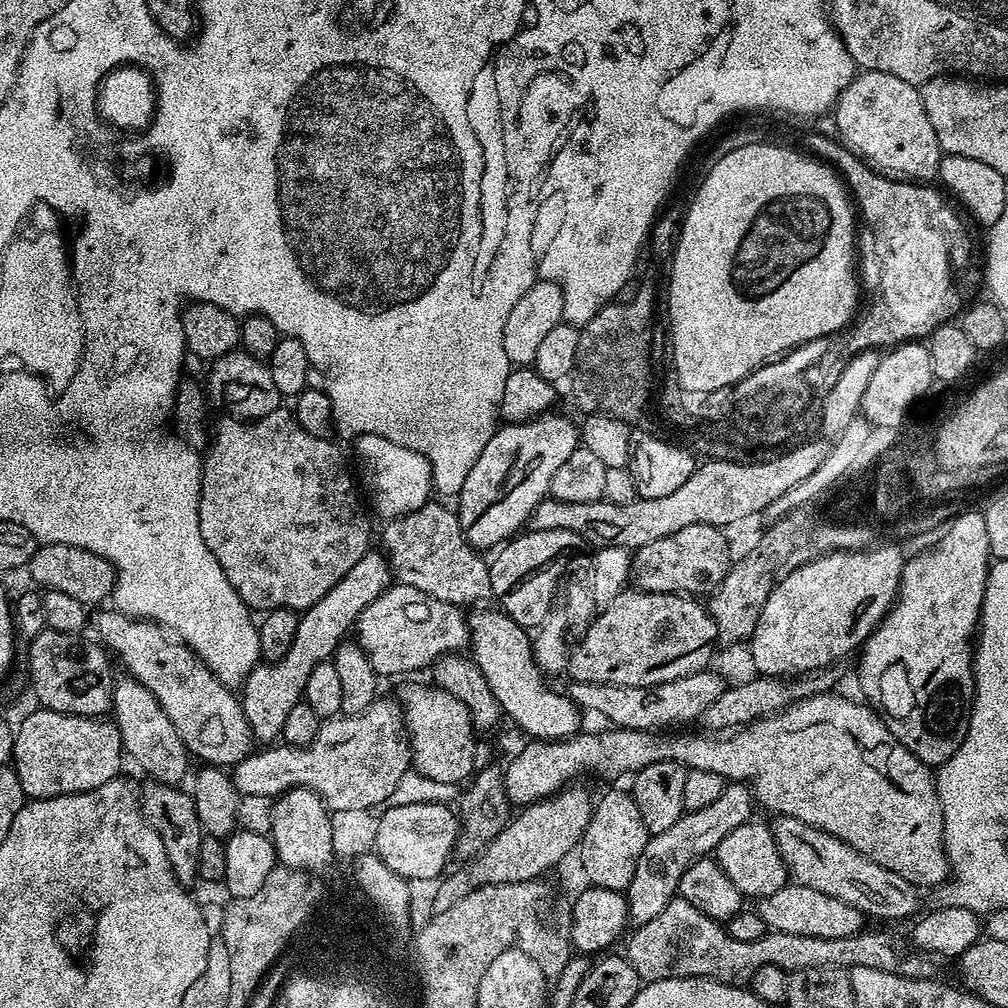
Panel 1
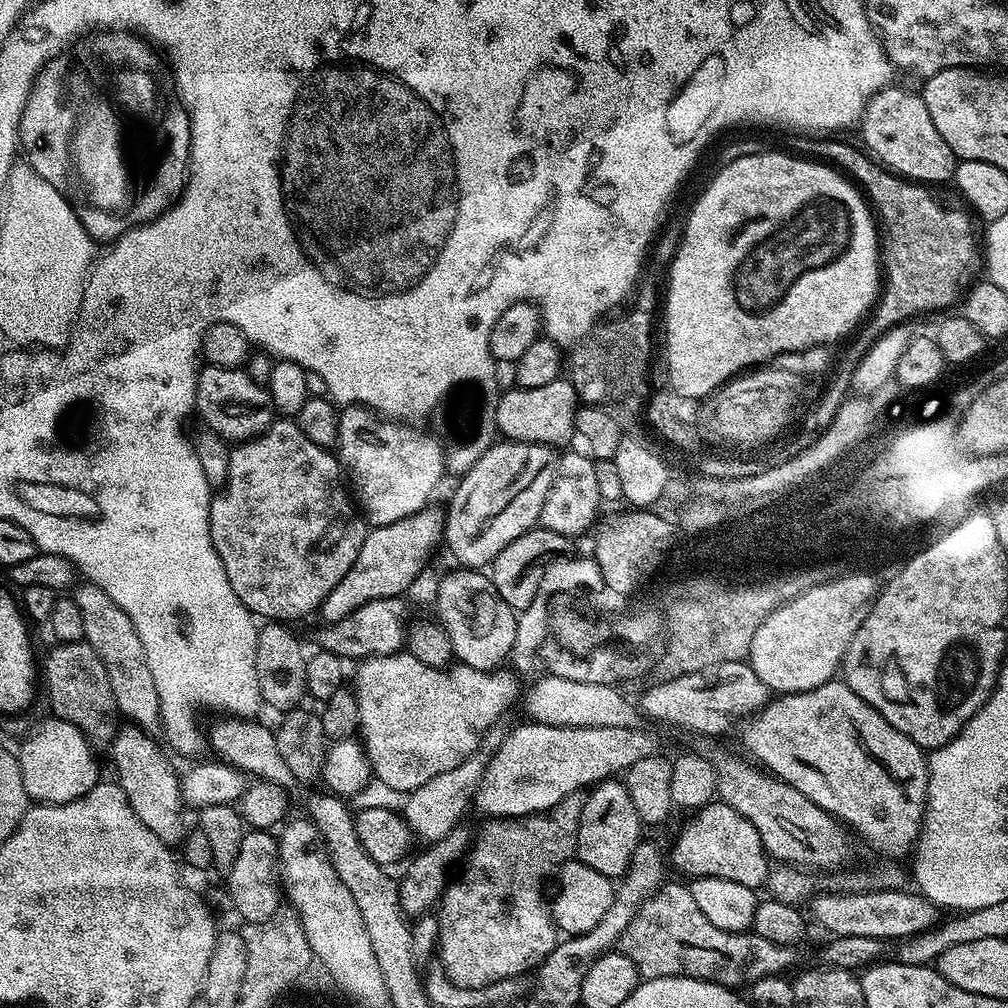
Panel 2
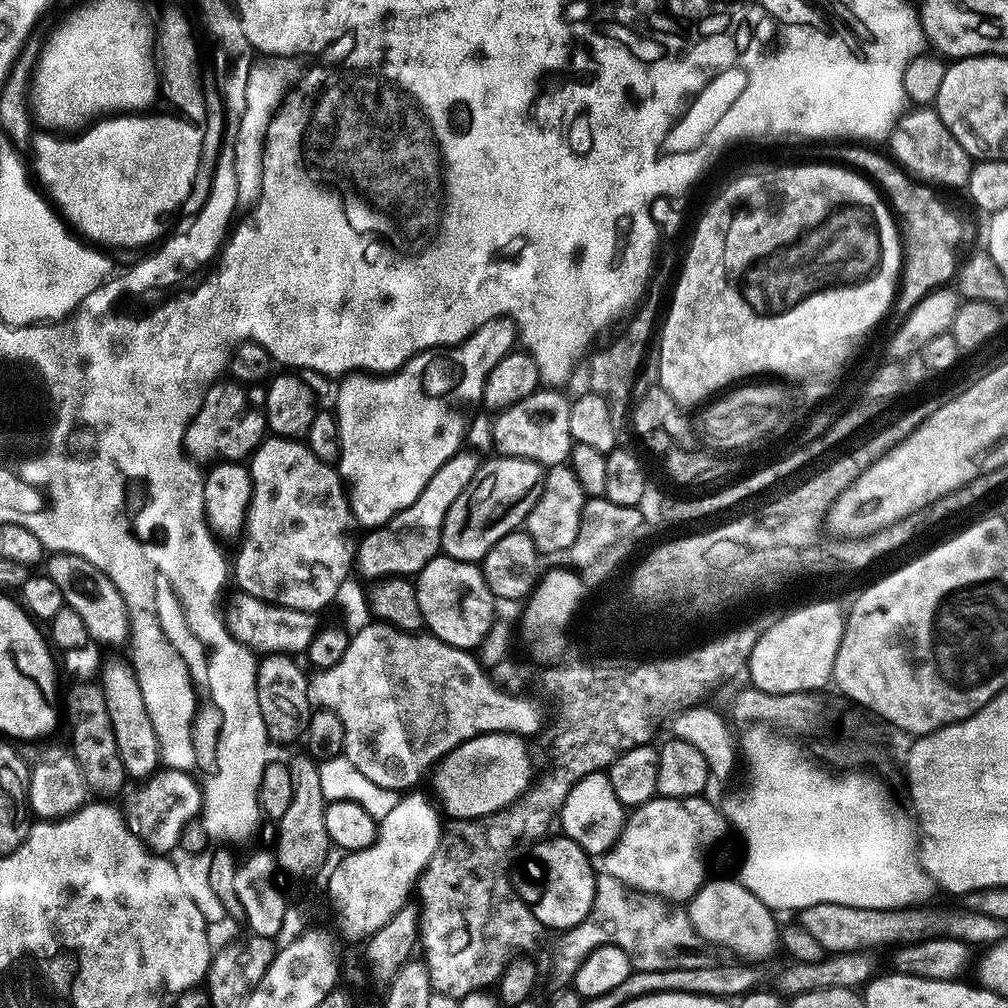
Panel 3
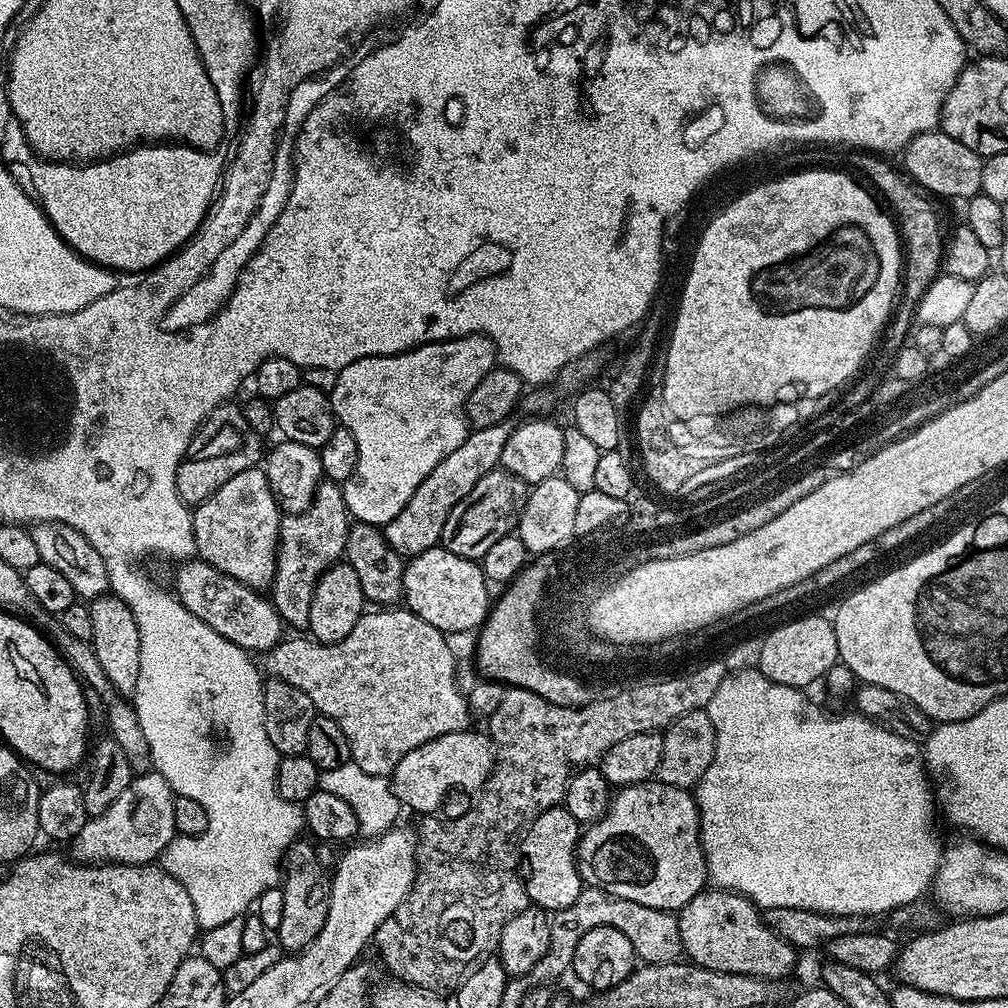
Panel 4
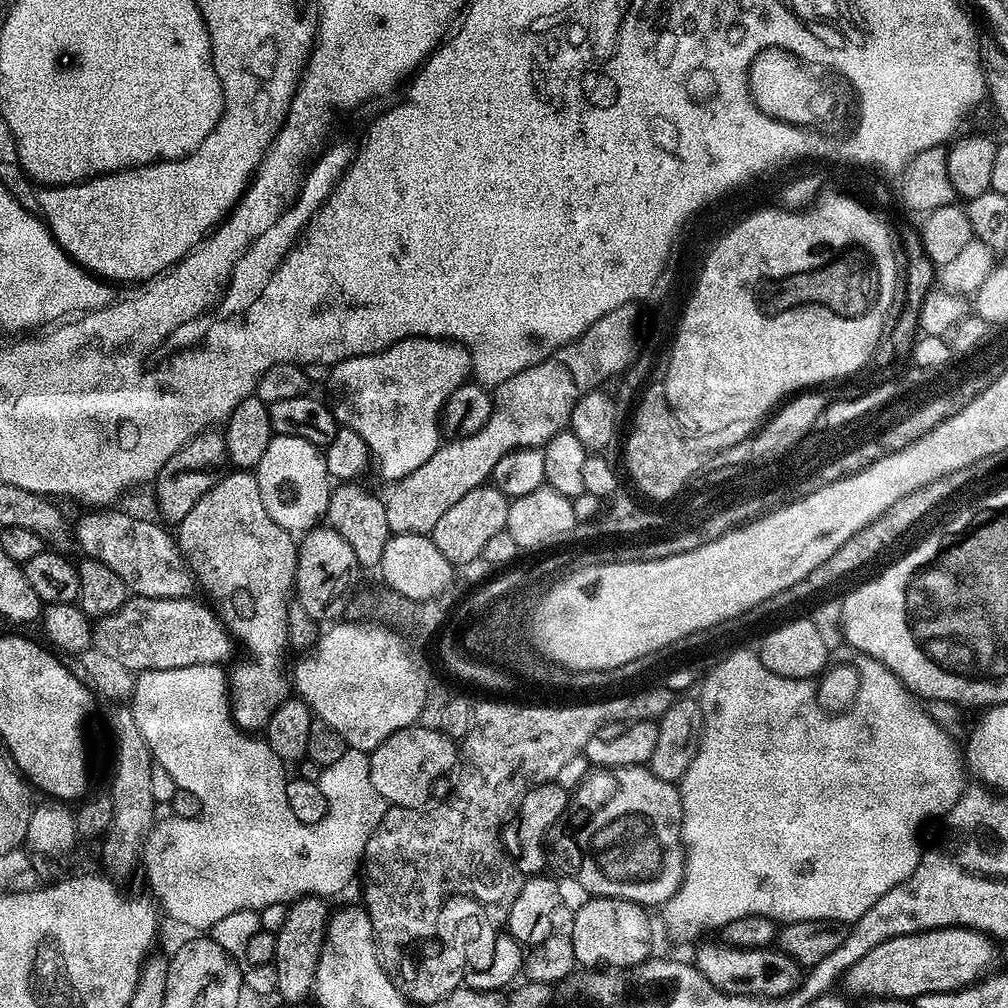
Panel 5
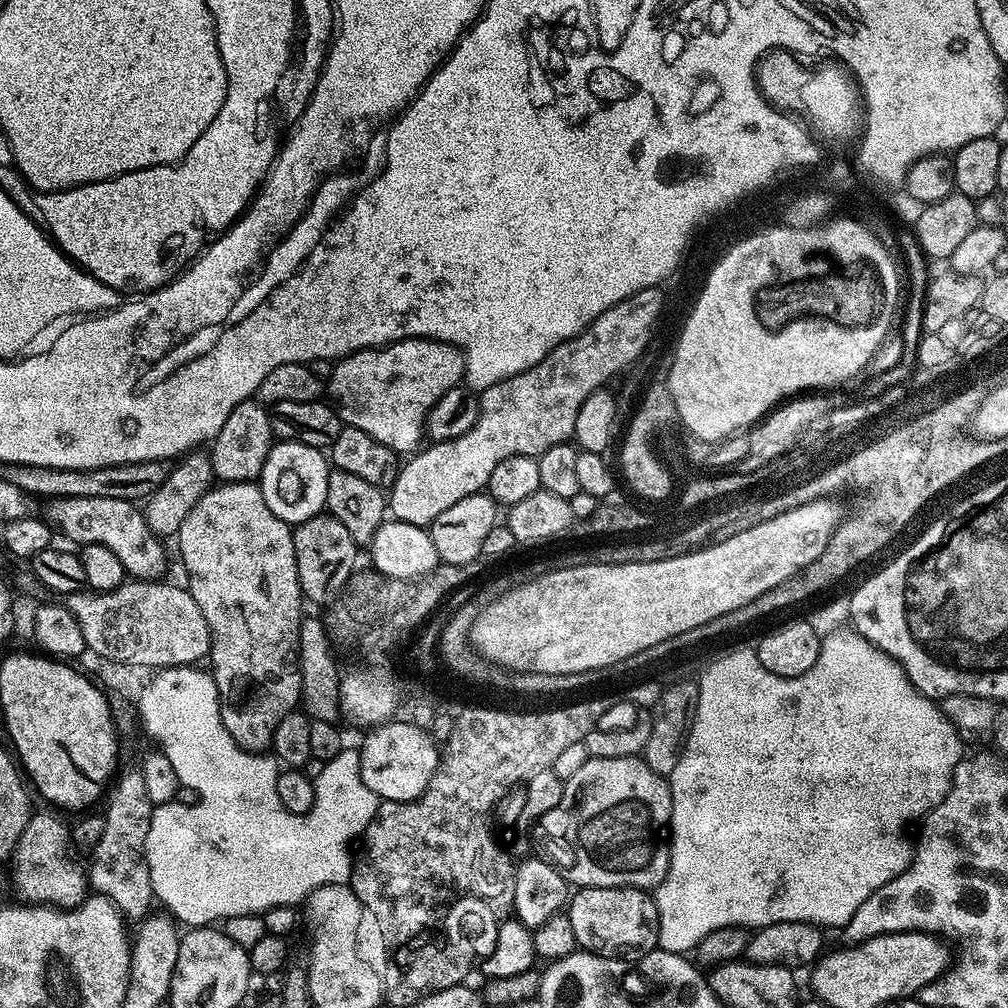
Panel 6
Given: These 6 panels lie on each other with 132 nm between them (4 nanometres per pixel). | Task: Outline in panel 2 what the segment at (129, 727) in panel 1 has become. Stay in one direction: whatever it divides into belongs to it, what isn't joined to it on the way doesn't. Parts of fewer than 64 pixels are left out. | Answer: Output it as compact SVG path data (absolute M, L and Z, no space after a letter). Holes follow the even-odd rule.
M77 583L71 589L70 599L78 606L78 610L82 610L84 640L98 654L102 666L106 666L110 690L114 690L117 713L121 717L129 716L132 719L129 721L145 732L155 733L162 724L160 699L158 690L154 687L154 678L150 674L150 666L146 666L146 650L142 650L134 622L130 622L128 615L113 602L110 594L106 594L106 590L97 584Z

